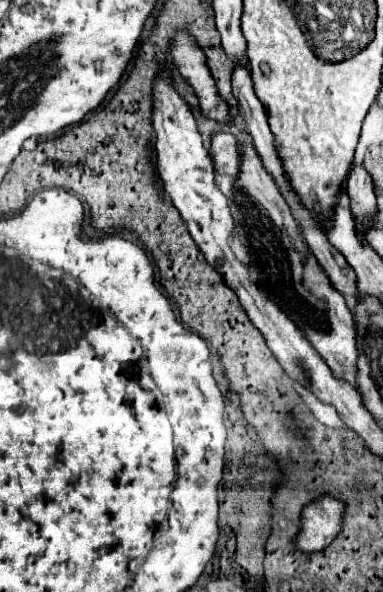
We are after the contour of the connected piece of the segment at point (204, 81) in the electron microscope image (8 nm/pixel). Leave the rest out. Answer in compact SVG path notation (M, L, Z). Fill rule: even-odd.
M178 32L174 38L174 64L180 72L180 76L192 86L194 96L198 98L198 108L204 116L210 116L218 124L228 124L232 120L230 116L230 104L220 96L216 88L216 80L210 74L210 68L206 64L206 54L200 50L194 36L186 36L186 32Z

